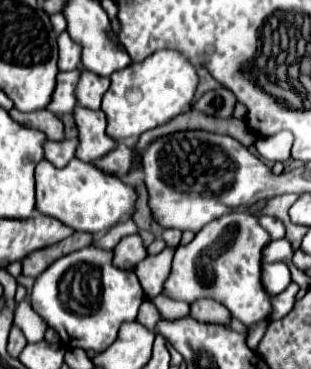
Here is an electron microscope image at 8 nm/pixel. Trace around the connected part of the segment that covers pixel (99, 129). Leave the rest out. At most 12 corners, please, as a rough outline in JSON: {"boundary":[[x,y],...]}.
{"boundary":[[74,109],[76,157],[96,163],[116,147],[104,111]]}

